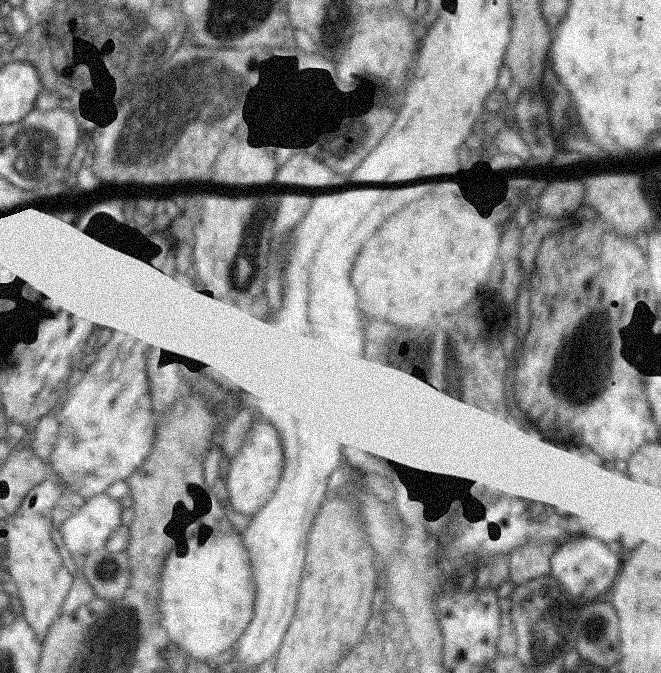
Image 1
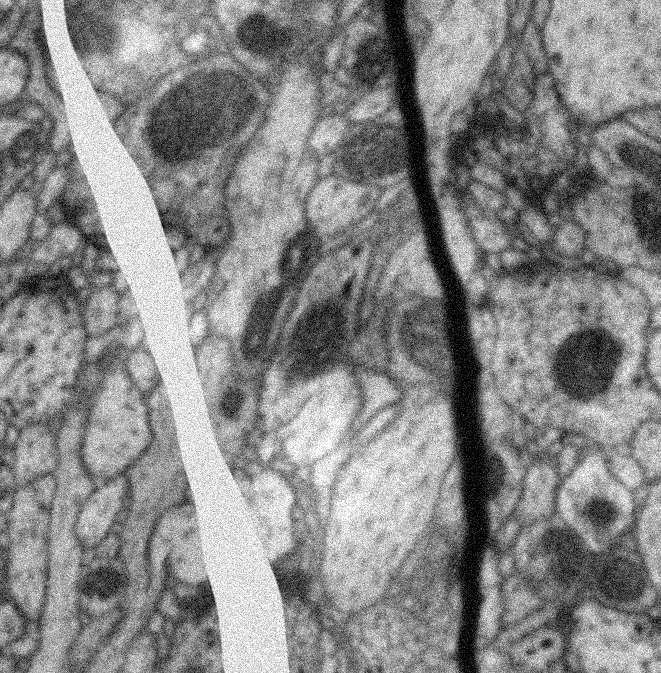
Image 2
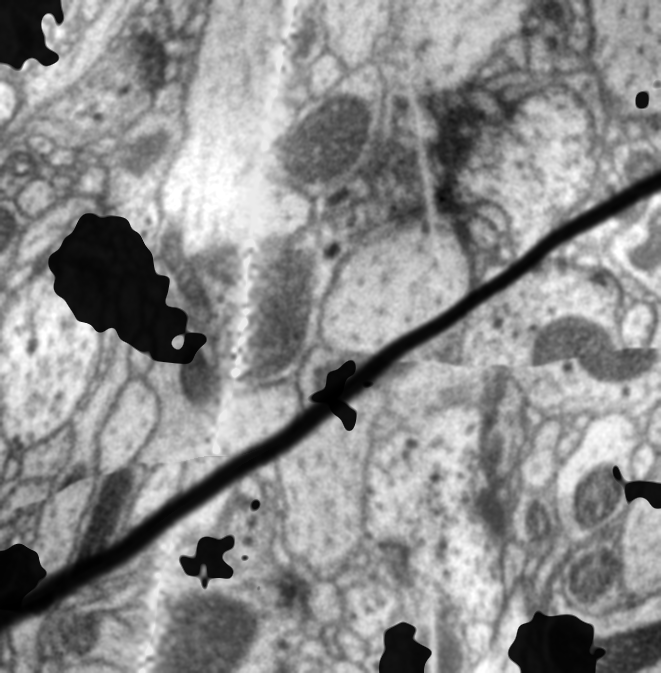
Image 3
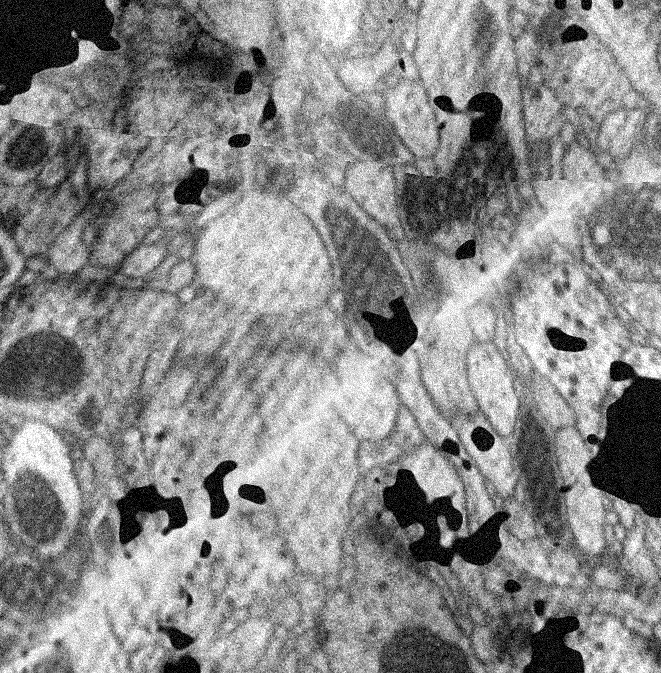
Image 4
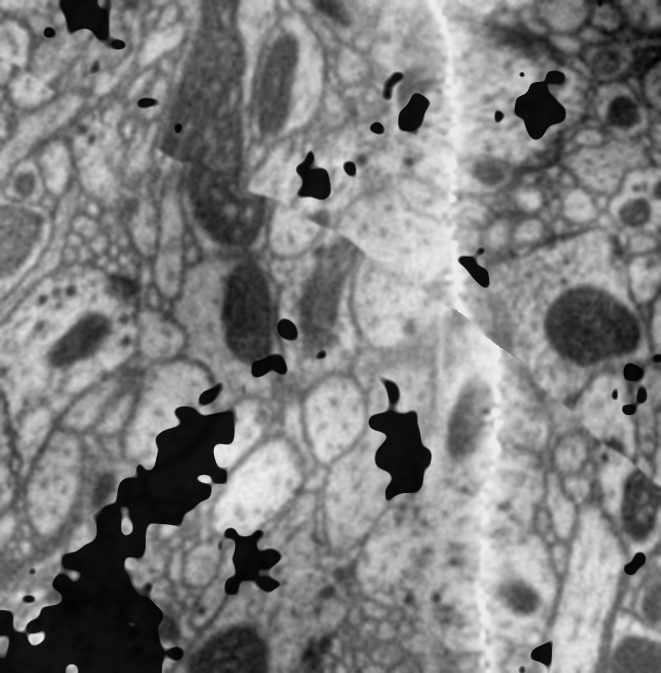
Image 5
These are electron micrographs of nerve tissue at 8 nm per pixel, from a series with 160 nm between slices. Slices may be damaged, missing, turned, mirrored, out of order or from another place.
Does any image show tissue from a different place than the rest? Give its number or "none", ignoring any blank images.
none

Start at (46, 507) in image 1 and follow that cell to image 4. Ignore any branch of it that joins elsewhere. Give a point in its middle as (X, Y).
(584, 507)

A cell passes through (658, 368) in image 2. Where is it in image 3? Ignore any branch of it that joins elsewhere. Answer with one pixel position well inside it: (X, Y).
(641, 323)

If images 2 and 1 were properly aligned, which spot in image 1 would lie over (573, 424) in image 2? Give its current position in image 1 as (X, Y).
(581, 431)

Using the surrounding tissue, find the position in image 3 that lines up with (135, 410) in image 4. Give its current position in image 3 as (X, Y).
(521, 389)

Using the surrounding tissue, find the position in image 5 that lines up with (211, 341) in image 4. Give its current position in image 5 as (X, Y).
(464, 379)

